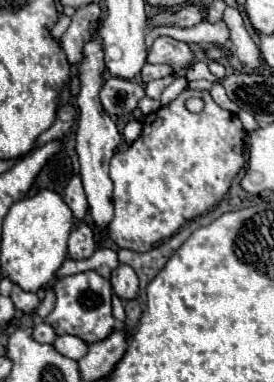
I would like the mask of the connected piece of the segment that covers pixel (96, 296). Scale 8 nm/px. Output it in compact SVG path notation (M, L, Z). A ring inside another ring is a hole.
M85 271L85 273L75 273L59 279L55 285L55 295L57 303L55 309L43 319L45 323L53 325L57 335L77 335L85 343L95 343L105 339L113 329L115 329L115 319L111 313L111 283L101 277L97 271Z

